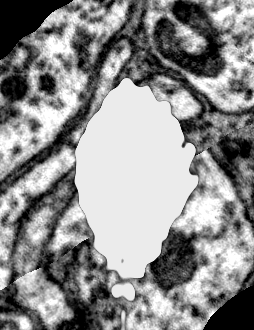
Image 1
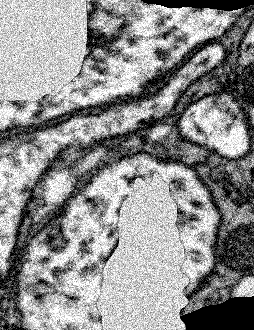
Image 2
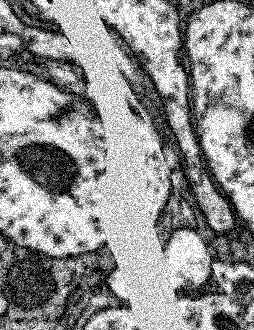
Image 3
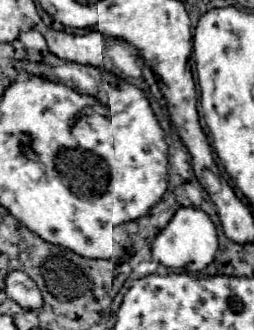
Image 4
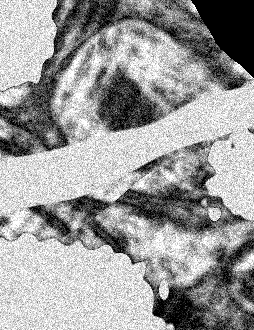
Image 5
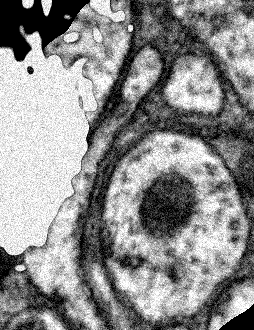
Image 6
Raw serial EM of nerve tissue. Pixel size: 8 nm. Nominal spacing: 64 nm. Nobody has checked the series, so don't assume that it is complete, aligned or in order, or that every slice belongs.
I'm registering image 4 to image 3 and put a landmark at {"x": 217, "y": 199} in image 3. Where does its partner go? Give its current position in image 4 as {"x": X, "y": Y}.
{"x": 239, "y": 207}

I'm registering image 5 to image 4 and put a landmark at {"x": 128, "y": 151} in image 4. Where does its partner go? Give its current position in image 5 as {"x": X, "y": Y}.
{"x": 96, "y": 125}

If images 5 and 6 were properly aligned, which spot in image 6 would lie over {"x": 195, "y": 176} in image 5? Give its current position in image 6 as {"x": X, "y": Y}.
{"x": 129, "y": 257}

